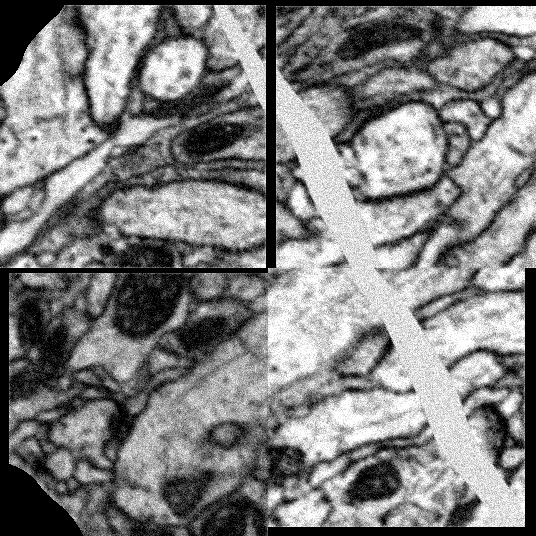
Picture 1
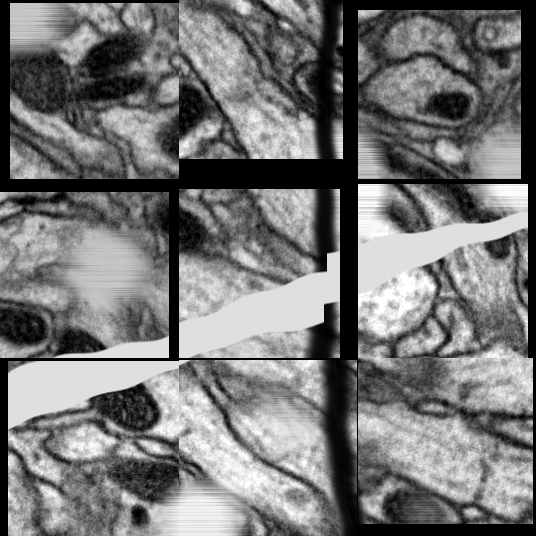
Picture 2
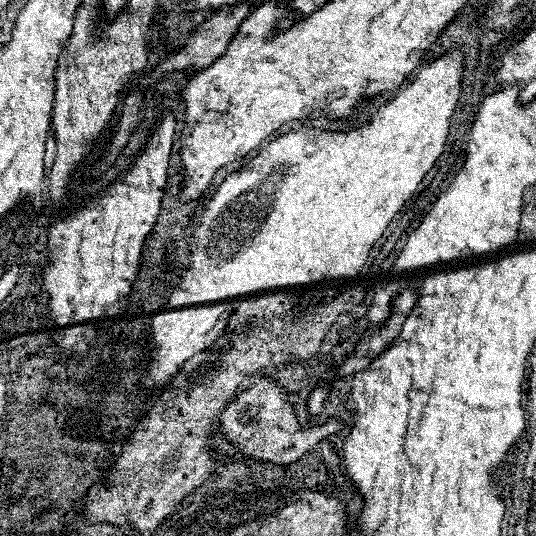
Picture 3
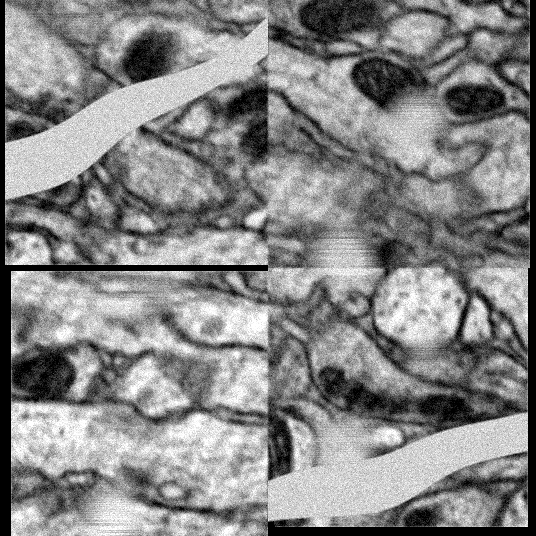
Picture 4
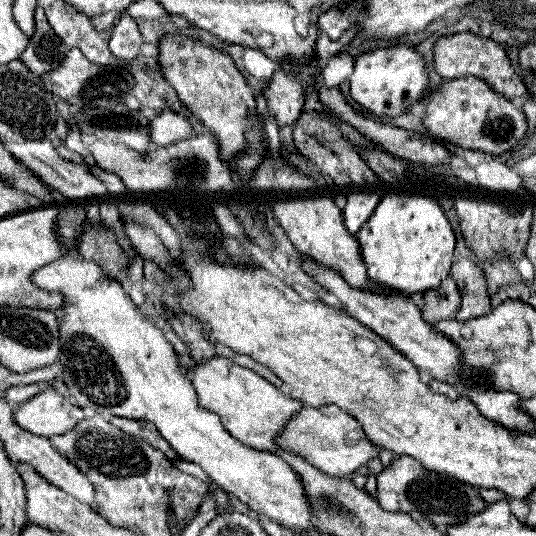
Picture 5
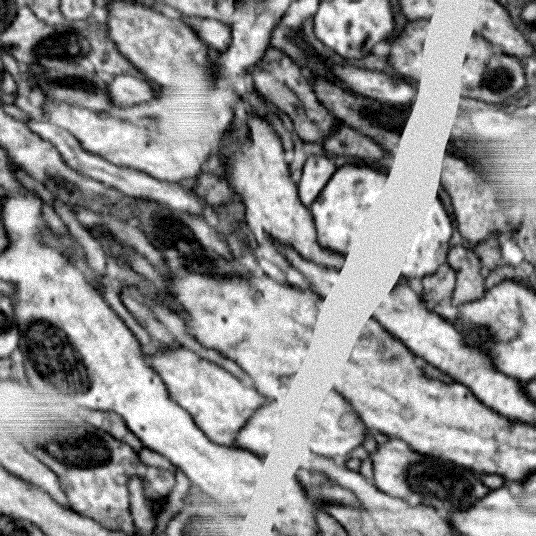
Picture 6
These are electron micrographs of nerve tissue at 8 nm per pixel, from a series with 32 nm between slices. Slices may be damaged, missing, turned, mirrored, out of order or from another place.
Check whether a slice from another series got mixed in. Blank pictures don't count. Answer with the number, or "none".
3

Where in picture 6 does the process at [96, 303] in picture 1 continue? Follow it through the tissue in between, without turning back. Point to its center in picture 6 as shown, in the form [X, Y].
[127, 90]

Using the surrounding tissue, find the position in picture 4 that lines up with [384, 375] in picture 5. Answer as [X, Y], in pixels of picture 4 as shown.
[142, 471]

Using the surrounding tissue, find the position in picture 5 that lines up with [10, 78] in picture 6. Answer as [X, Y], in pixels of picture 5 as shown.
[61, 119]

